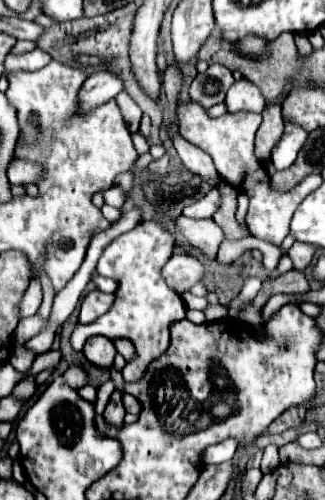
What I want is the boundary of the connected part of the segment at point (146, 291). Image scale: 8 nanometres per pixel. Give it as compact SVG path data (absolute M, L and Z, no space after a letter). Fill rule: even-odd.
M142 221L132 231L114 239L104 249L98 261L96 271L118 283L115 301L112 309L102 317L98 317L94 323L90 325L78 323L70 337L70 343L76 351L82 351L86 339L94 335L104 335L108 339L130 339L136 347L136 359L132 359L122 369L124 381L140 381L140 377L144 375L144 369L148 369L148 365L168 349L170 341L166 339L166 327L176 319L186 317L186 305L182 297L174 291L168 291L168 285L164 283L164 279L160 279L160 269L172 257L174 247L176 247L176 237L166 223Z

